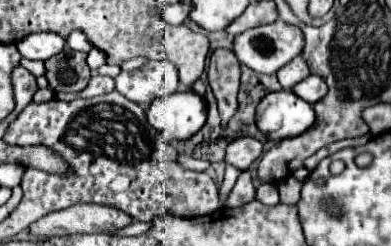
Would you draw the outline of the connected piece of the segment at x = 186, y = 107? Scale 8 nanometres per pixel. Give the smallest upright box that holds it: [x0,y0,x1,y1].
[148,91,206,139]

